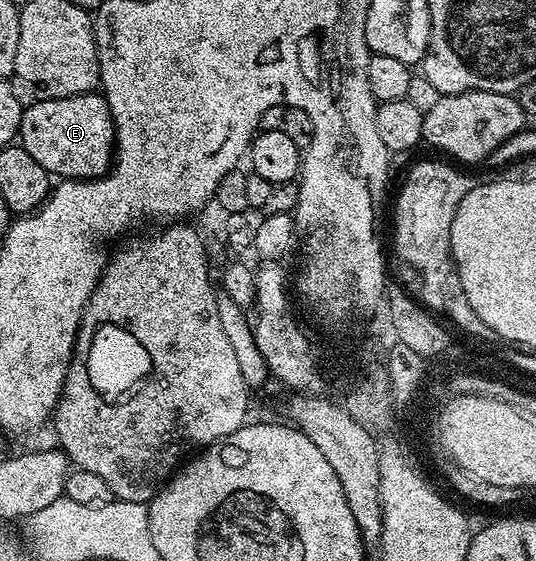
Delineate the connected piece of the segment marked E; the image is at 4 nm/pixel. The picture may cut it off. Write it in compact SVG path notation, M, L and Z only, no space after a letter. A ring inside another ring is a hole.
M96 91L63 97L36 99L25 108L20 120L19 144L38 159L53 178L92 181L111 170L116 151L116 128L106 99Z

